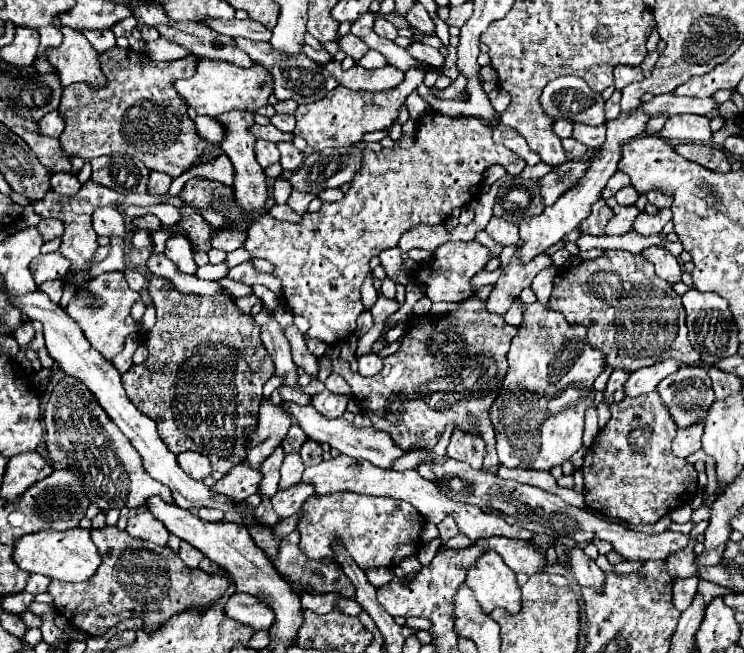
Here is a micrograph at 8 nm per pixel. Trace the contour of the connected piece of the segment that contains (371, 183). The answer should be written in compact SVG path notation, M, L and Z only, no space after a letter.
M429 112L429 114L425 114L425 116L419 120L419 138L415 140L415 146L413 146L413 148L407 148L407 150L405 150L405 148L393 148L393 150L381 150L381 152L365 150L365 166L363 166L363 170L359 170L359 172L355 174L355 178L353 178L353 182L351 182L351 190L349 190L341 200L337 200L337 202L333 202L333 204L323 204L319 212L305 212L305 214L301 216L301 222L297 222L297 224L279 222L279 220L271 218L267 212L259 214L259 216L253 220L253 224L251 224L249 230L247 230L245 248L247 248L255 258L265 258L265 260L269 260L269 262L275 266L275 272L273 272L273 274L283 282L283 298L285 298L287 306L291 308L293 314L305 316L305 318L309 320L309 324L311 324L311 328L309 328L309 332L307 332L305 336L323 340L323 342L329 344L329 346L339 344L341 340L349 338L349 336L355 332L355 328L357 328L355 322L357 322L359 314L363 312L363 302L361 302L359 288L361 288L361 284L363 284L365 274L369 272L369 260L371 260L373 256L377 256L379 252L383 252L383 250L387 250L387 248L395 248L397 242L399 242L399 238L403 236L403 232L407 232L411 226L417 226L417 224L431 224L431 226L441 224L441 222L445 222L445 220L451 216L451 210L453 210L453 208L469 204L469 202L477 196L479 184L481 184L481 180L483 180L483 172L485 172L489 166L499 164L499 166L503 166L509 174L521 174L521 172L523 172L525 160L523 160L521 156L517 156L515 152L511 152L509 148L505 148L505 146L501 146L501 144L495 144L493 138L491 138L491 132L493 132L493 130L489 130L489 126L483 126L483 124L481 124L477 118L473 118L473 116L451 118L451 116L443 116L443 114L439 114L439 112Z

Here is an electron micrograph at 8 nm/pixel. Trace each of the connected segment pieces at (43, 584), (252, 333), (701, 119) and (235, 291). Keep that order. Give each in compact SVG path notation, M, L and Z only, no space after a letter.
M31 574L29 582L27 582L27 592L29 594L41 594L41 592L47 592L47 586L51 584L51 578L45 578L41 574Z
M156 276L150 278L148 289L157 310L157 322L141 336L141 344L149 350L147 360L139 366L131 366L129 372L121 376L127 398L141 414L155 420L161 440L173 454L187 450L201 452L211 460L215 472L227 474L247 458L249 430L257 426L263 384L275 374L273 360L259 338L259 326L251 316L245 316L227 294L182 294L173 289L170 281Z
M677 114L671 116L665 126L657 132L659 138L667 140L687 140L687 142L711 142L709 118L697 114Z
M223 276L223 278L219 278L217 282L223 282L223 284L225 284L225 288L231 288L231 294L233 294L235 298L251 294L251 288L249 288L249 286L241 284L241 282L235 282L235 280L231 280L229 276Z

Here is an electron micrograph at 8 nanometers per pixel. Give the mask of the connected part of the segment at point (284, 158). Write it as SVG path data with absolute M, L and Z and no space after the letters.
M279 142L277 144L279 152L281 152L281 166L285 172L295 172L303 166L303 160L305 160L305 154L301 150L297 150L291 142Z

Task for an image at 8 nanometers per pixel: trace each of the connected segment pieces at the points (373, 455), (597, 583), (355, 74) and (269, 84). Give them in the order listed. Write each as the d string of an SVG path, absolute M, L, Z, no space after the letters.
M283 402L283 406L289 410L291 418L307 432L307 436L311 440L315 440L319 444L329 442L329 446L339 450L341 454L347 454L347 456L353 456L353 458L365 458L377 468L393 470L393 462L409 452L409 450L399 448L391 440L389 432L385 432L385 430L375 430L371 426L369 428L357 428L353 422L347 422L345 418L335 418L335 420L321 418L321 414L317 414L317 410L313 410L313 406L299 406L299 404L293 404L293 402Z
M575 546L569 552L569 568L573 572L573 576L577 578L581 588L593 588L595 592L603 592L605 586L605 574L601 572L601 568L595 564L595 560L587 558L583 554L583 550L579 546Z
M329 62L325 66L339 82L341 86L347 86L349 90L369 90L369 92L381 92L381 90L391 90L399 86L405 78L401 70L395 66L383 66L377 70L367 70L361 66L353 66L349 70L343 70L339 62Z
M199 60L197 72L189 80L177 80L175 90L185 98L185 102L197 110L197 114L219 116L229 110L249 110L255 112L257 108L267 104L267 98L273 92L273 76L267 68L255 62L251 68L241 68L223 60Z

